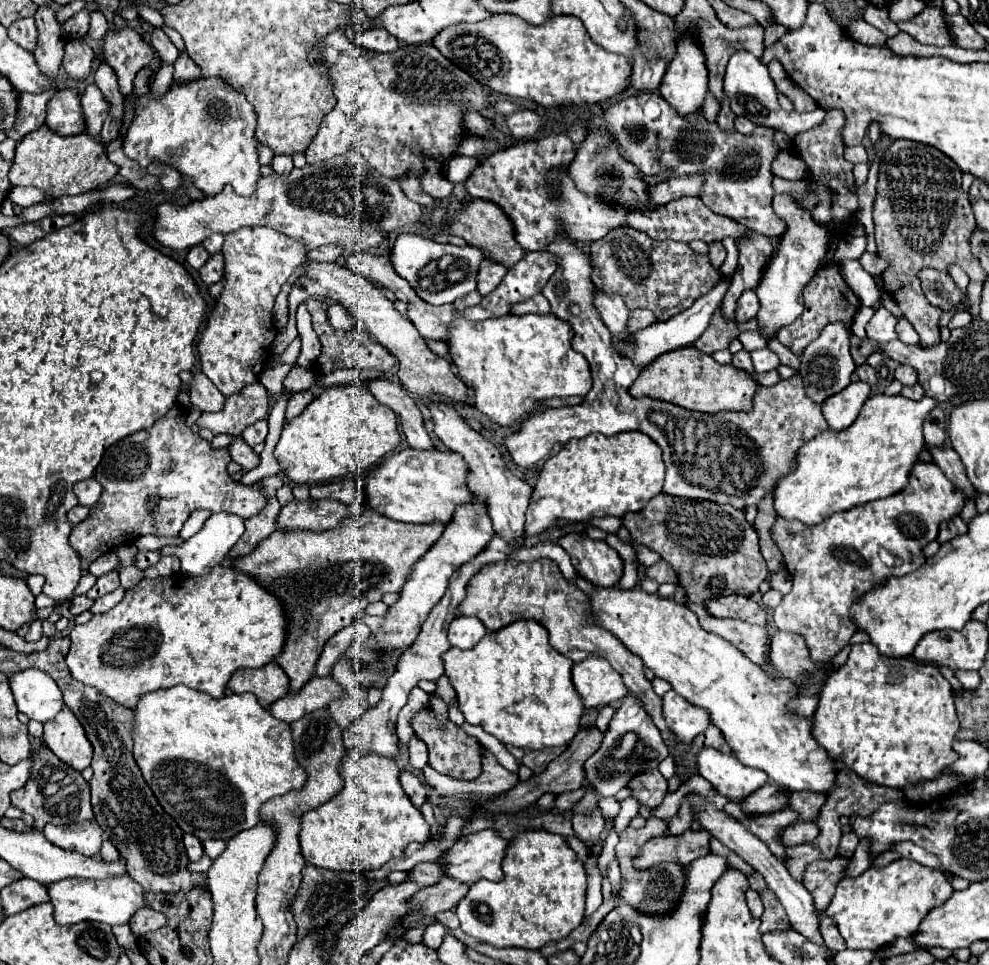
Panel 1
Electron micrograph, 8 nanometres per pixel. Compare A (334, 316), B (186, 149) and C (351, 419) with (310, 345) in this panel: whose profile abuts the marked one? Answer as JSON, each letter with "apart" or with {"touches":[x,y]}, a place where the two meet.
{"A":"apart","B":"apart","C":"apart"}

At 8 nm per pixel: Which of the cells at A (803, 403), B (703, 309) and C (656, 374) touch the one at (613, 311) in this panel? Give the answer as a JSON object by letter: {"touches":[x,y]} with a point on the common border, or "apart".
{"A":{"touches":[600,315]},"B":{"touches":[631,341]},"C":"apart"}

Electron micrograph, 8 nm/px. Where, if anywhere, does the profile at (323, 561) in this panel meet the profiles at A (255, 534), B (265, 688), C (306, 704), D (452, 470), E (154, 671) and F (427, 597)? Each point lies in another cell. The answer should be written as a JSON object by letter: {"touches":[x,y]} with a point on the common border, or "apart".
{"A":{"touches":[255,546]},"B":{"touches":[285,673]},"C":{"touches":[303,685]},"D":{"touches":[403,522]},"E":{"touches":[274,598]},"F":{"touches":[421,558]}}

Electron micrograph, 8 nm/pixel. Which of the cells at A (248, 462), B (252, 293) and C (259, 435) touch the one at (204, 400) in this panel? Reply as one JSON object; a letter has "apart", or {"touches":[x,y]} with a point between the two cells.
{"A":"apart","B":{"touches":[213,383]},"C":"apart"}

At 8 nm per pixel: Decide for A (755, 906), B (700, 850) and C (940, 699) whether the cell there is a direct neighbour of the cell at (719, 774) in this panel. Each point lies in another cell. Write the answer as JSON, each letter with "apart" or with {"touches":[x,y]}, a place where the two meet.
{"A":"apart","B":"apart","C":{"touches":[822,745]}}

